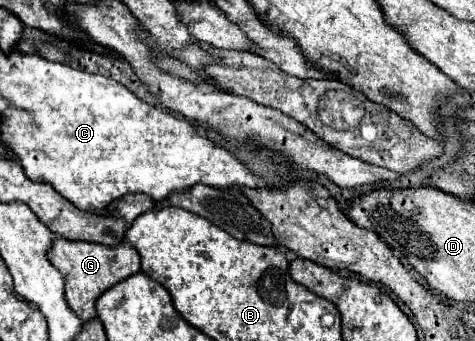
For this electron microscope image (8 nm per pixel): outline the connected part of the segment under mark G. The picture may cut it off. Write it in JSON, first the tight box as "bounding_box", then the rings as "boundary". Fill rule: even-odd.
{"bounding_box":[48,237,140,321],"boundary":[[[56,237],[48,257],[50,257],[52,265],[64,275],[64,281],[66,281],[66,301],[68,301],[70,309],[82,321],[90,321],[90,319],[98,317],[98,313],[96,313],[96,299],[106,289],[110,289],[112,285],[116,285],[122,279],[126,279],[130,275],[136,275],[140,271],[140,255],[128,243],[106,247],[106,245],[90,243],[90,241],[82,243],[82,241],[68,241],[68,239]]]}

